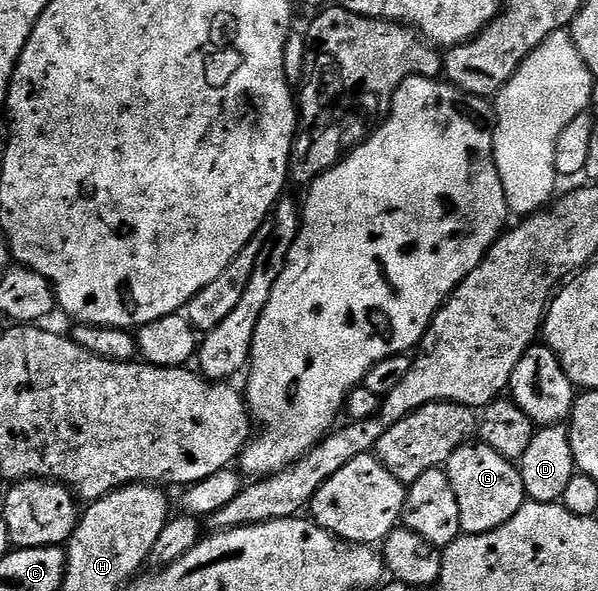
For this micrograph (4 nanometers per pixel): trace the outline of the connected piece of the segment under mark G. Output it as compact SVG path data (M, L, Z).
M466 442L451 454L447 471L455 498L459 498L459 522L462 533L478 536L503 526L527 502L520 467L514 461L495 454L491 446L480 442Z

